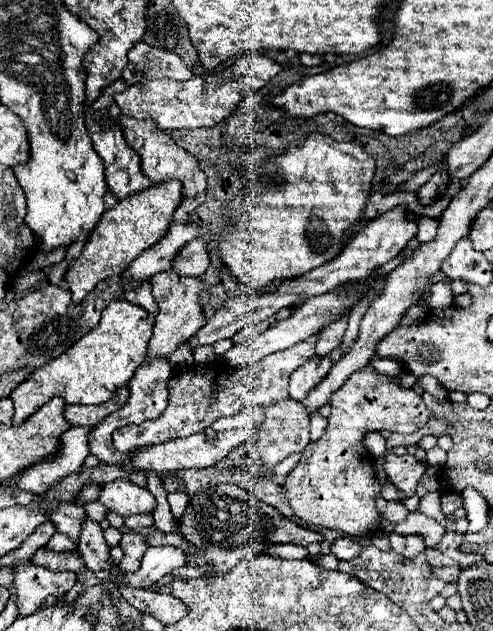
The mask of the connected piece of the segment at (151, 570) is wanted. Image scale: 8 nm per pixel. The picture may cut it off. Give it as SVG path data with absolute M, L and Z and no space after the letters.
M175 546L149 548L145 552L141 568L137 572L123 574L119 580L115 580L115 586L117 584L131 584L131 586L137 584L137 588L147 590L153 584L157 584L157 580L161 576L165 576L173 568L179 568L179 566L185 566L185 564L187 564L187 556L183 554L181 548L175 548Z

